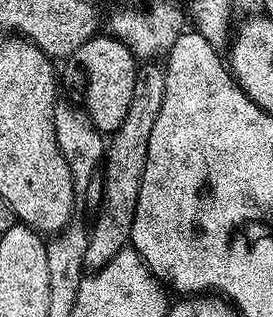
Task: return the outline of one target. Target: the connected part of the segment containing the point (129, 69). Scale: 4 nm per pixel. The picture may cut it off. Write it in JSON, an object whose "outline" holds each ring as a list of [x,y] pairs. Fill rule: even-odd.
{"outline":[[[98,33],[70,56],[70,63],[80,70],[80,75],[84,78],[82,110],[101,133],[117,131],[122,121],[126,121],[130,101],[134,101],[134,81],[138,66],[136,56],[125,43],[118,41],[110,33]]]}

